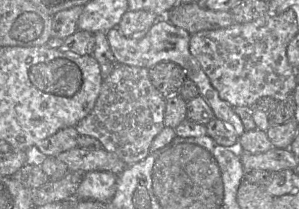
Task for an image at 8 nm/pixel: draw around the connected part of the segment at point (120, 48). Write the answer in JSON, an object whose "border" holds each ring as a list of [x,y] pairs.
{"border":[[[161,16],[144,36],[125,37],[120,33],[118,26],[110,29],[106,33],[106,36],[111,51],[118,63],[147,69],[162,61],[171,61],[179,64],[184,69],[187,78],[196,83],[200,95],[209,103],[214,111],[215,117],[230,123],[239,137],[246,131],[240,117],[235,113],[233,107],[219,96],[218,91],[212,85],[200,63],[192,55],[190,51],[191,34],[188,31],[173,25],[165,16]]]}

